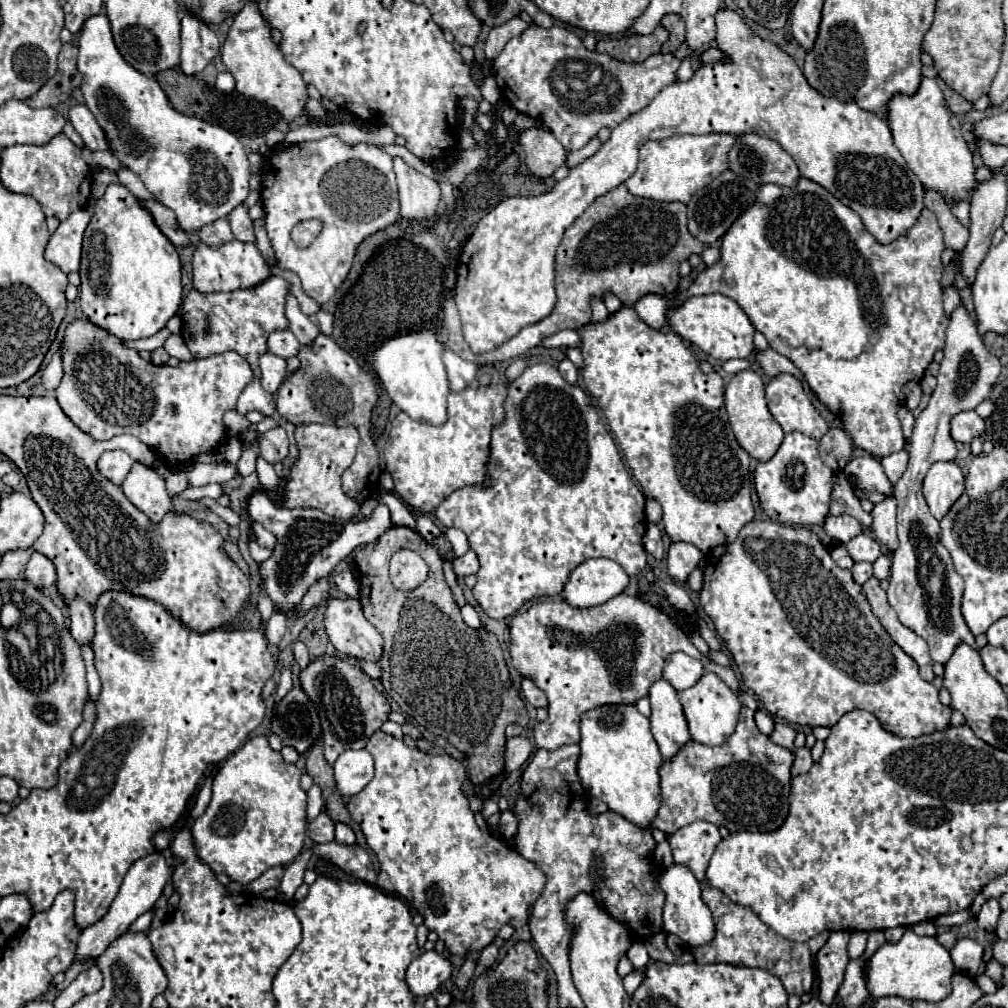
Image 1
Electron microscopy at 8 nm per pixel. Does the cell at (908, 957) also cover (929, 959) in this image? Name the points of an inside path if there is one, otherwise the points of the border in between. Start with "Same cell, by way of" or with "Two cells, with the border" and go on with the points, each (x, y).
Same cell, by way of (918, 954)

